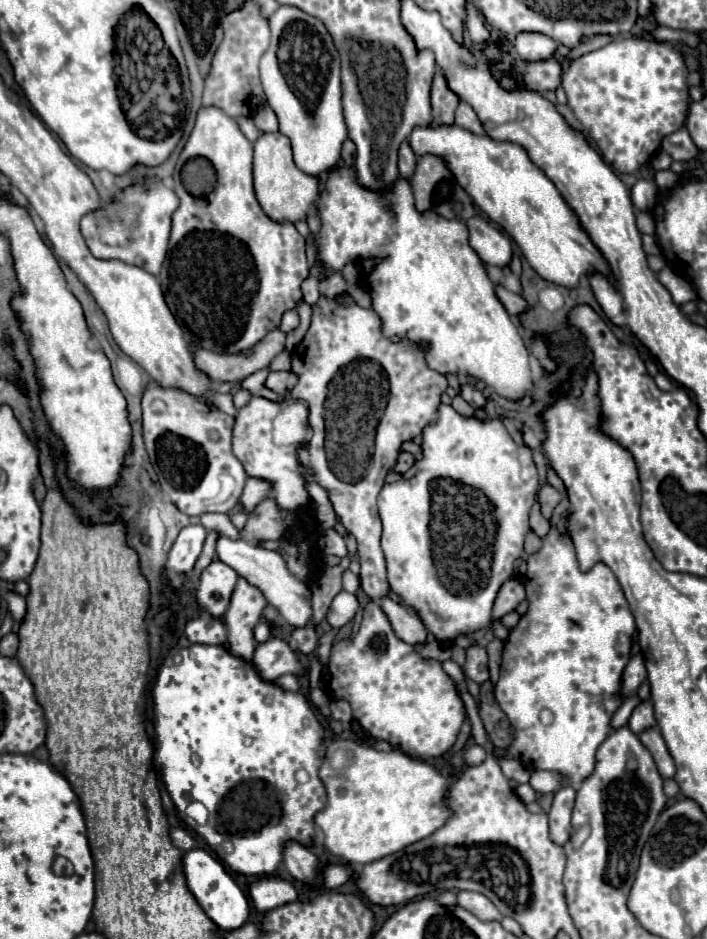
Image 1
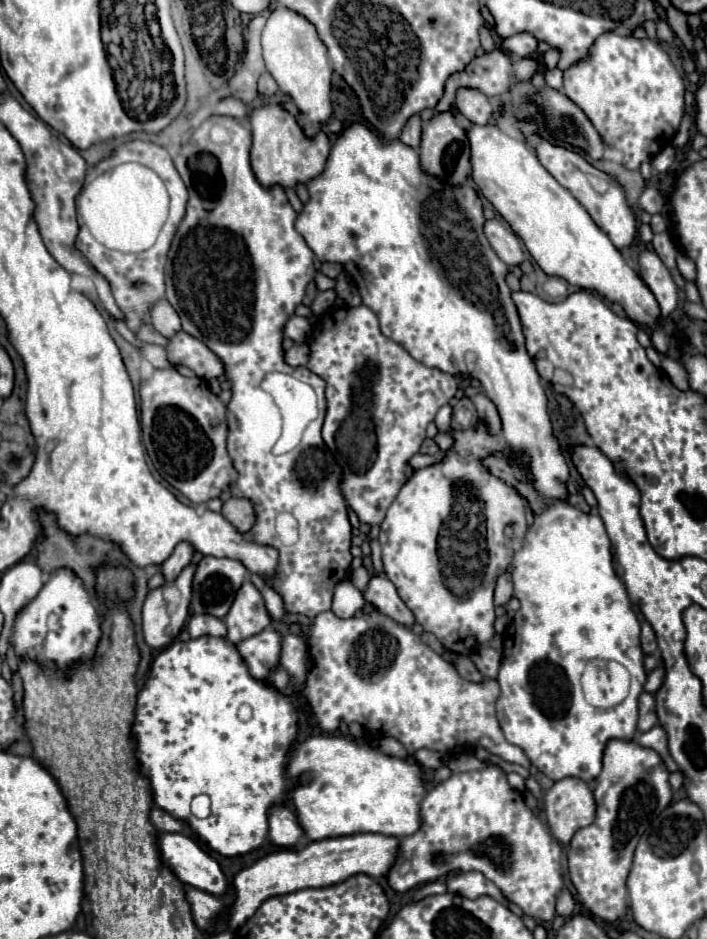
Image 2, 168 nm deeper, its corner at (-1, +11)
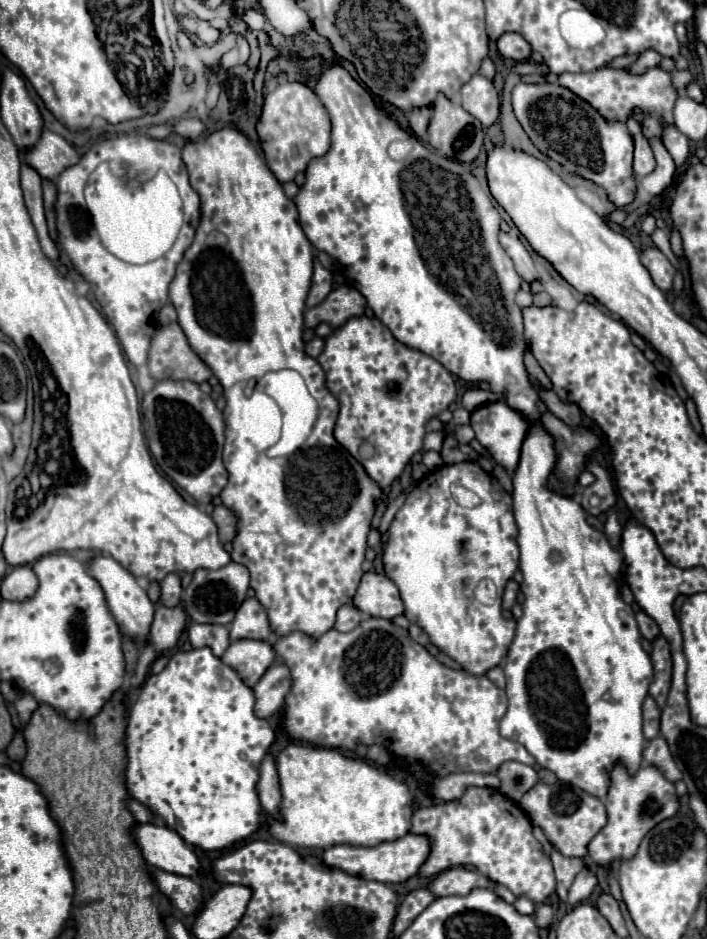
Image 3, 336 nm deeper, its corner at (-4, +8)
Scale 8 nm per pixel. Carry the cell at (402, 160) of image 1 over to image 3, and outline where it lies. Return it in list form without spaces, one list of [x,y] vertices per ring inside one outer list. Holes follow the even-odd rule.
[[[422,106],[422,108],[410,110],[408,112],[408,120],[410,120],[410,126],[412,126],[414,134],[416,136],[424,136],[426,128],[428,128],[428,122],[430,122],[430,108]]]

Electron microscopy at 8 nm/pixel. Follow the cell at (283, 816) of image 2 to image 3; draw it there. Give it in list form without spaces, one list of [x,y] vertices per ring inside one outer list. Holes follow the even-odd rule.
[[[266,754],[264,760],[260,762],[260,778],[258,778],[256,790],[264,812],[270,816],[278,816],[280,784],[278,784],[278,774],[276,774],[276,764],[272,754]]]

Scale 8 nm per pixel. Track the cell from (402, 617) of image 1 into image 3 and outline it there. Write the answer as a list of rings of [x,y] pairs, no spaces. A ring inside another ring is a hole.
[[[366,572],[362,576],[362,582],[356,590],[352,604],[368,616],[388,618],[388,620],[404,612],[404,604],[400,600],[396,584],[384,574],[376,572]]]

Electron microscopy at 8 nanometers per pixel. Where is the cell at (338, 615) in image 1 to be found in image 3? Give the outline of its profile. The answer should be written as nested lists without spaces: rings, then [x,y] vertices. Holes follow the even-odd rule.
[[[346,604],[338,610],[336,614],[336,624],[334,624],[334,630],[340,630],[340,632],[348,632],[348,630],[354,630],[362,620],[362,612],[358,608],[354,608],[352,604]]]

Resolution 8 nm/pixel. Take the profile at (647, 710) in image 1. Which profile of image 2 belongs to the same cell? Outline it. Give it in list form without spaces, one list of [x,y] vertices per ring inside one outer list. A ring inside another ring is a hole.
[[[643,693],[639,697],[639,721],[637,721],[637,731],[649,731],[651,727],[657,725],[657,711],[655,711],[655,699],[651,693]]]

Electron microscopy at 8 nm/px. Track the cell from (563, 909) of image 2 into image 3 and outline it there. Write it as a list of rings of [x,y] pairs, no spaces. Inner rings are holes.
[[[552,850],[552,864],[554,864],[554,872],[556,872],[556,894],[560,902],[566,902],[568,896],[568,888],[572,884],[572,880],[576,878],[576,874],[586,866],[586,862],[582,858],[564,858],[560,852]]]

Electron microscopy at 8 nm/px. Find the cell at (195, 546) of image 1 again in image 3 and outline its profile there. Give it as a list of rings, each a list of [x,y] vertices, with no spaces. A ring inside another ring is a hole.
[[[168,574],[162,582],[160,582],[162,594],[160,594],[160,604],[166,608],[174,608],[180,606],[180,594],[182,594],[182,586],[180,586],[180,576],[178,574]]]

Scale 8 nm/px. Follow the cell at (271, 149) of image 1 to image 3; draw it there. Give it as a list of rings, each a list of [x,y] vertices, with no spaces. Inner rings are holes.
[[[282,82],[266,94],[264,110],[258,122],[258,136],[268,168],[280,182],[290,182],[298,172],[304,172],[308,162],[324,156],[330,148],[330,116],[314,90],[304,82]]]

